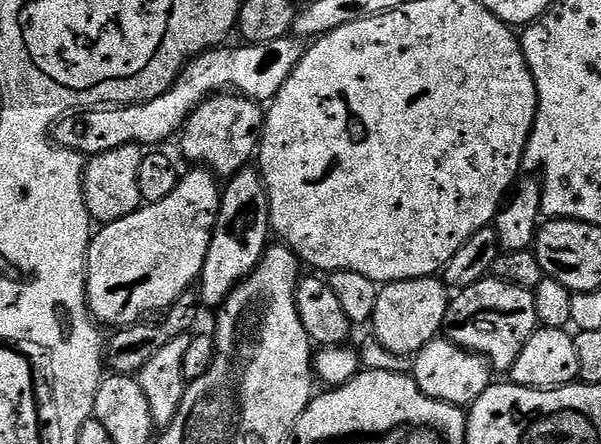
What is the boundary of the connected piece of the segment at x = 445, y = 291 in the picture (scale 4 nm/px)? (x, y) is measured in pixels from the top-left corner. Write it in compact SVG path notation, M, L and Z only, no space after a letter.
M440 278L399 280L383 285L378 294L378 306L374 306L370 328L376 331L377 342L386 351L396 356L415 357L417 352L441 335L449 299L449 289Z

